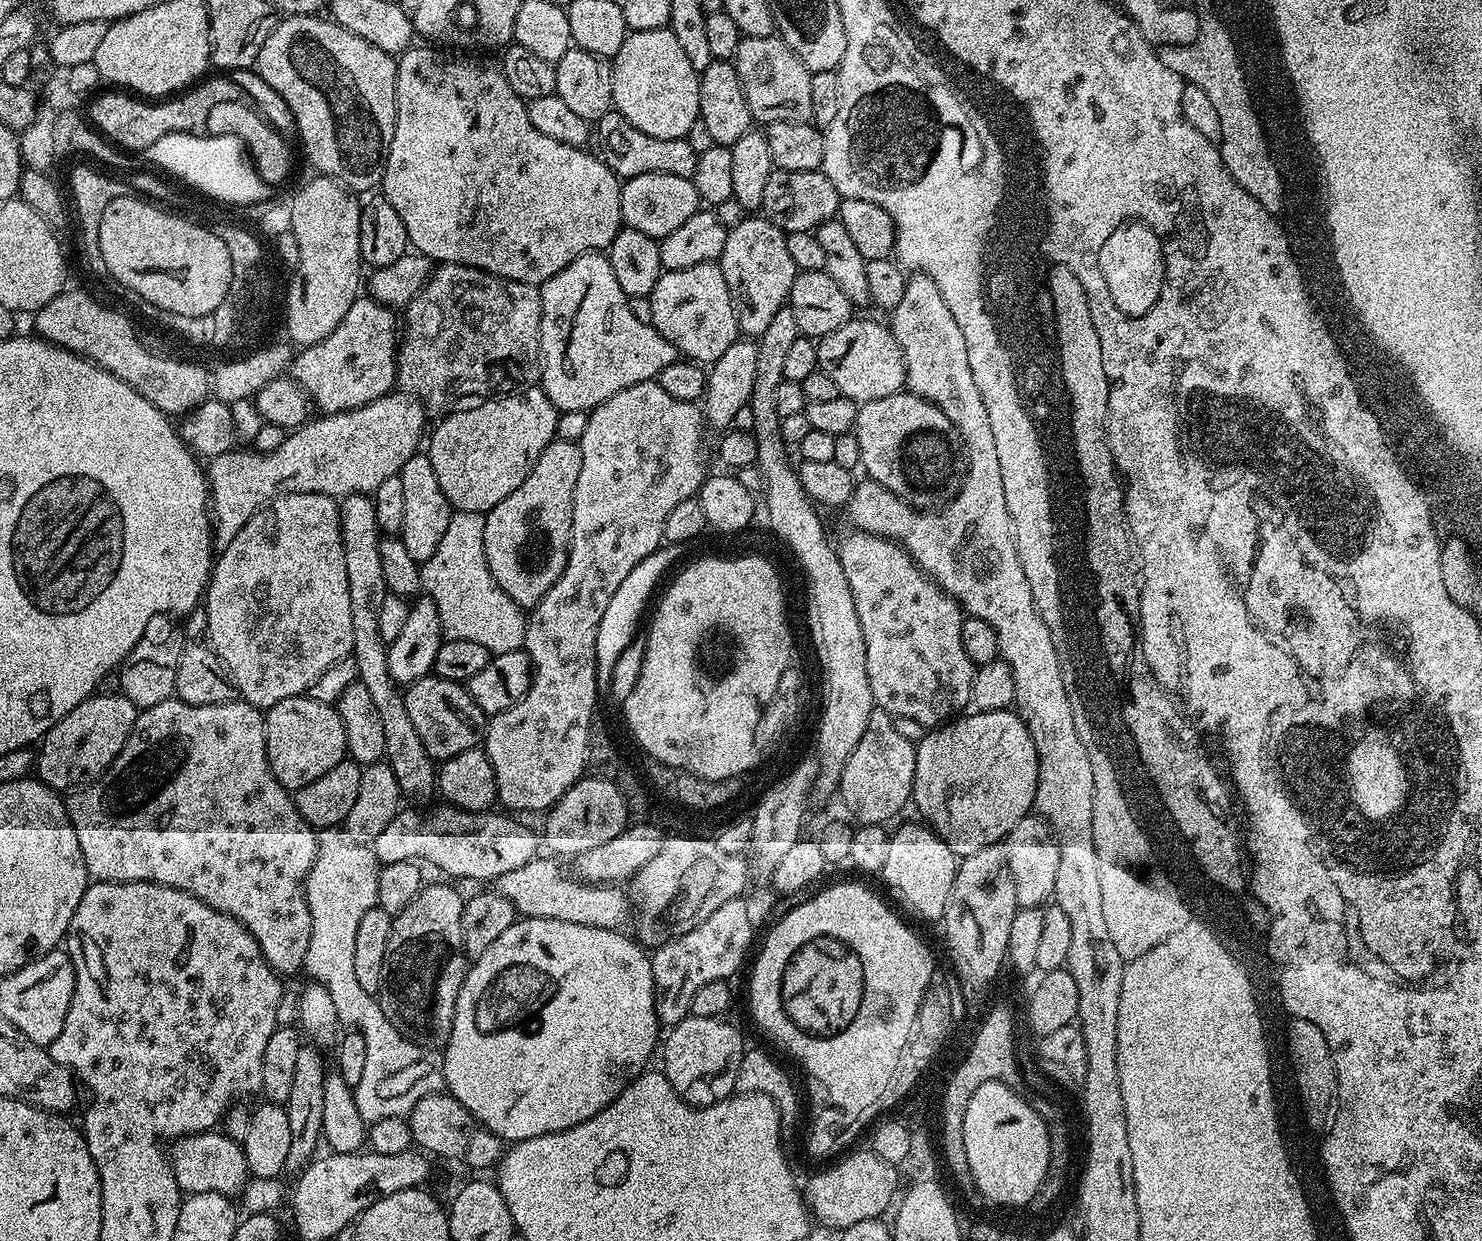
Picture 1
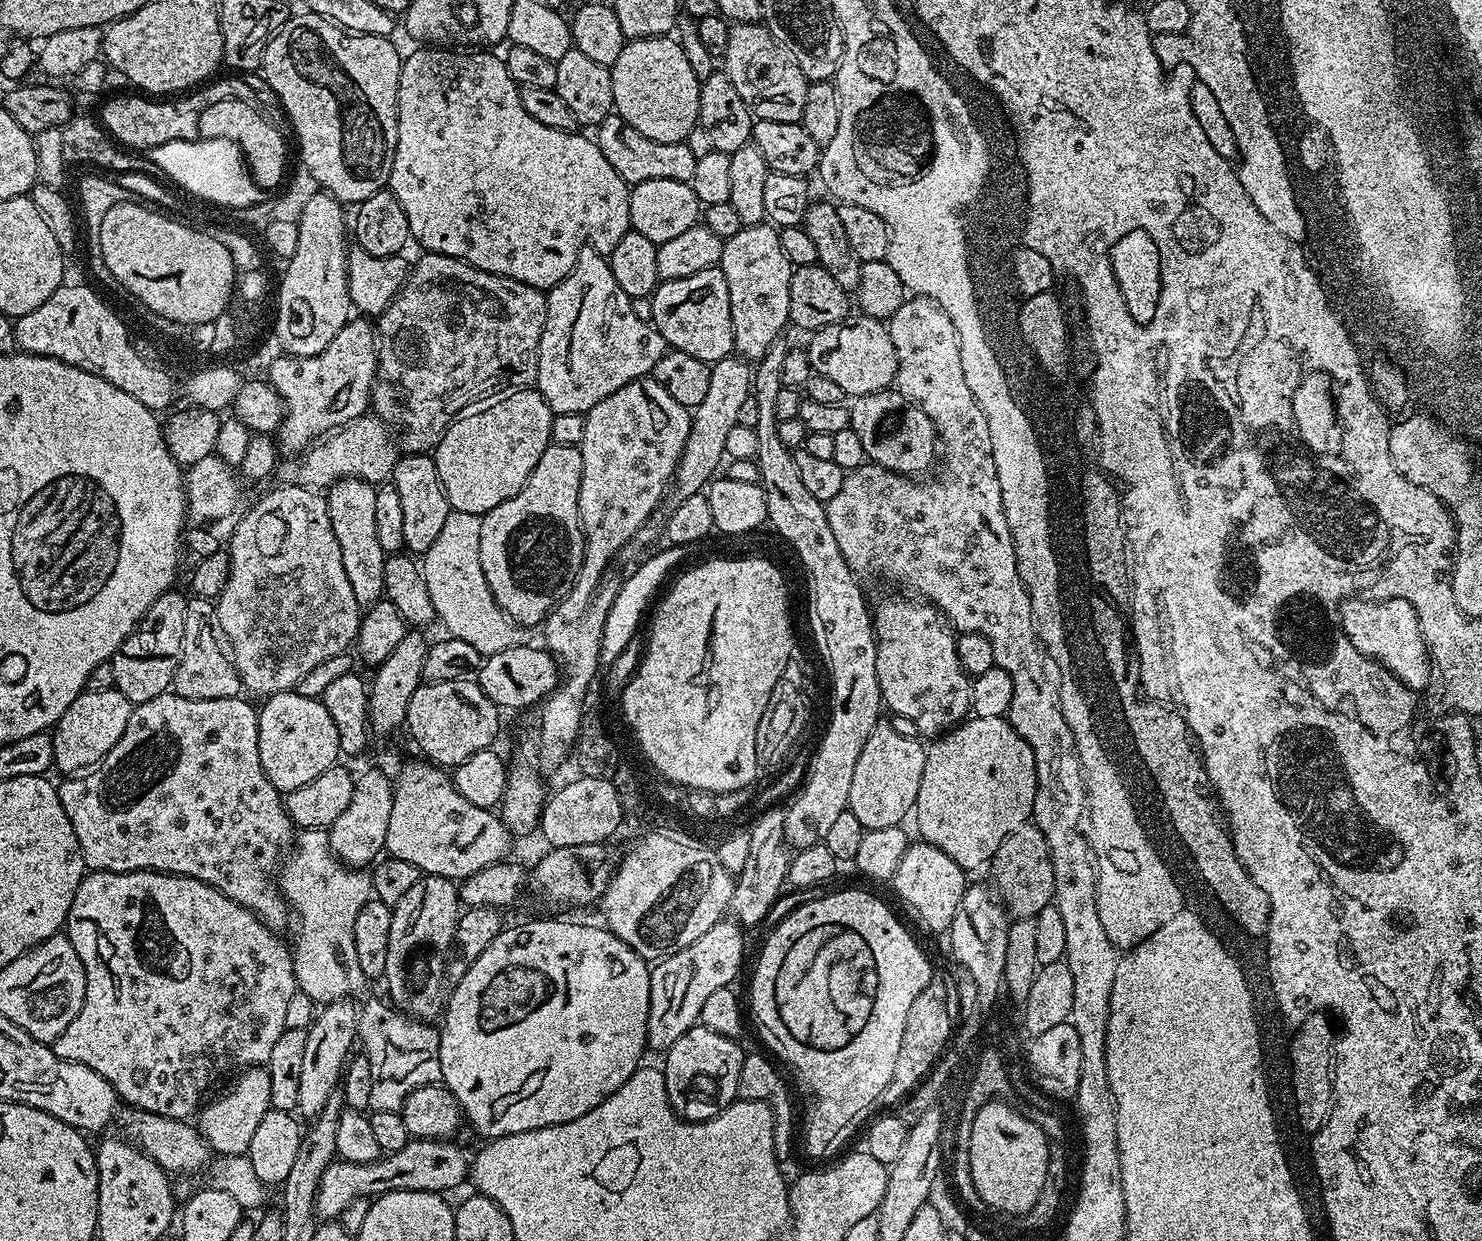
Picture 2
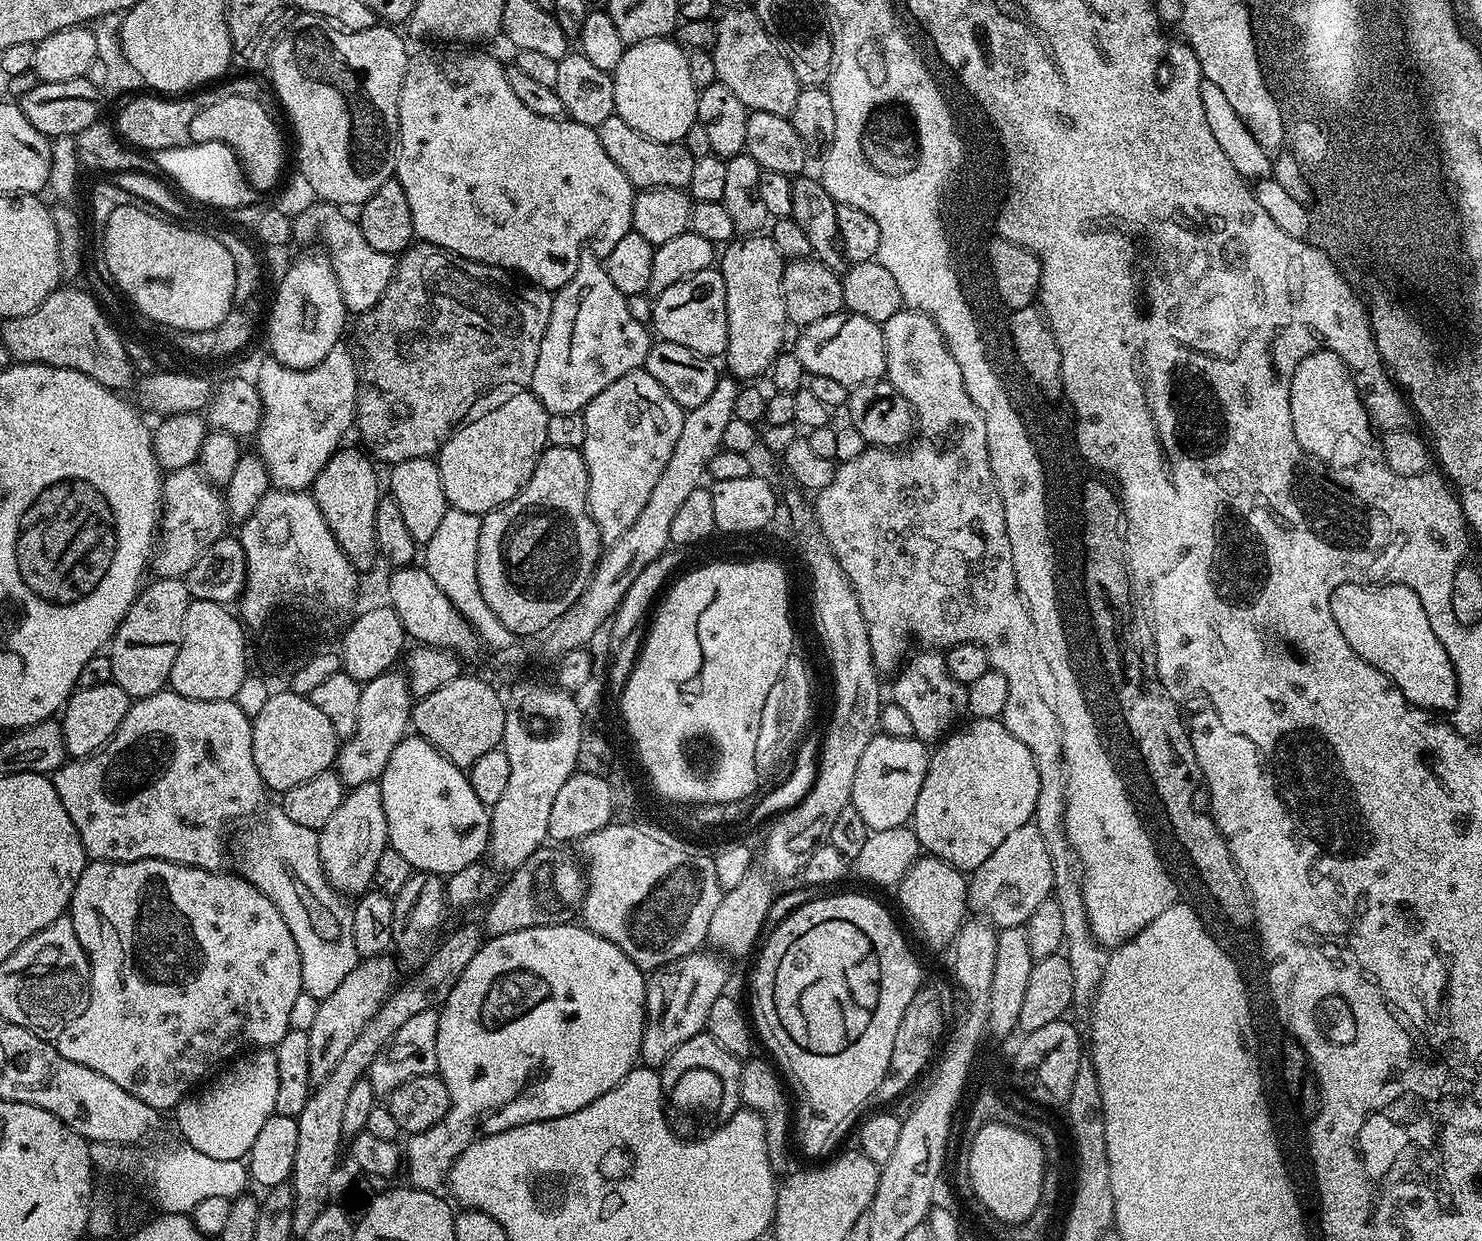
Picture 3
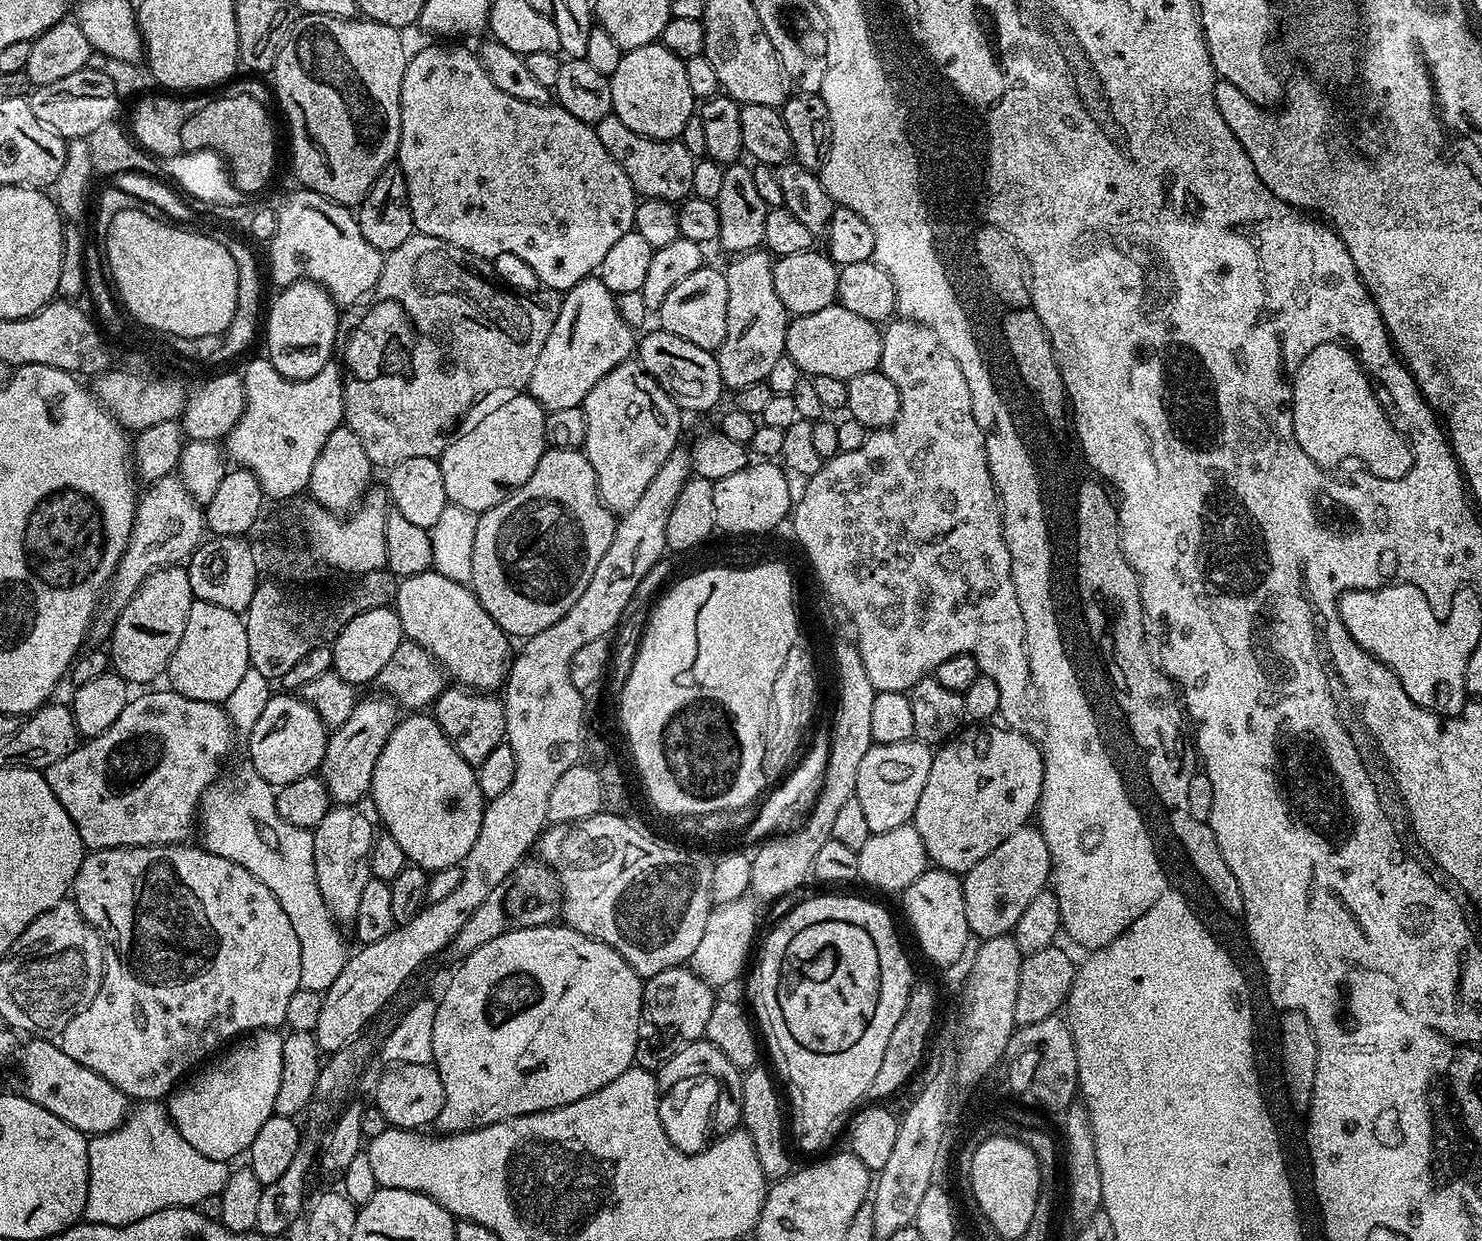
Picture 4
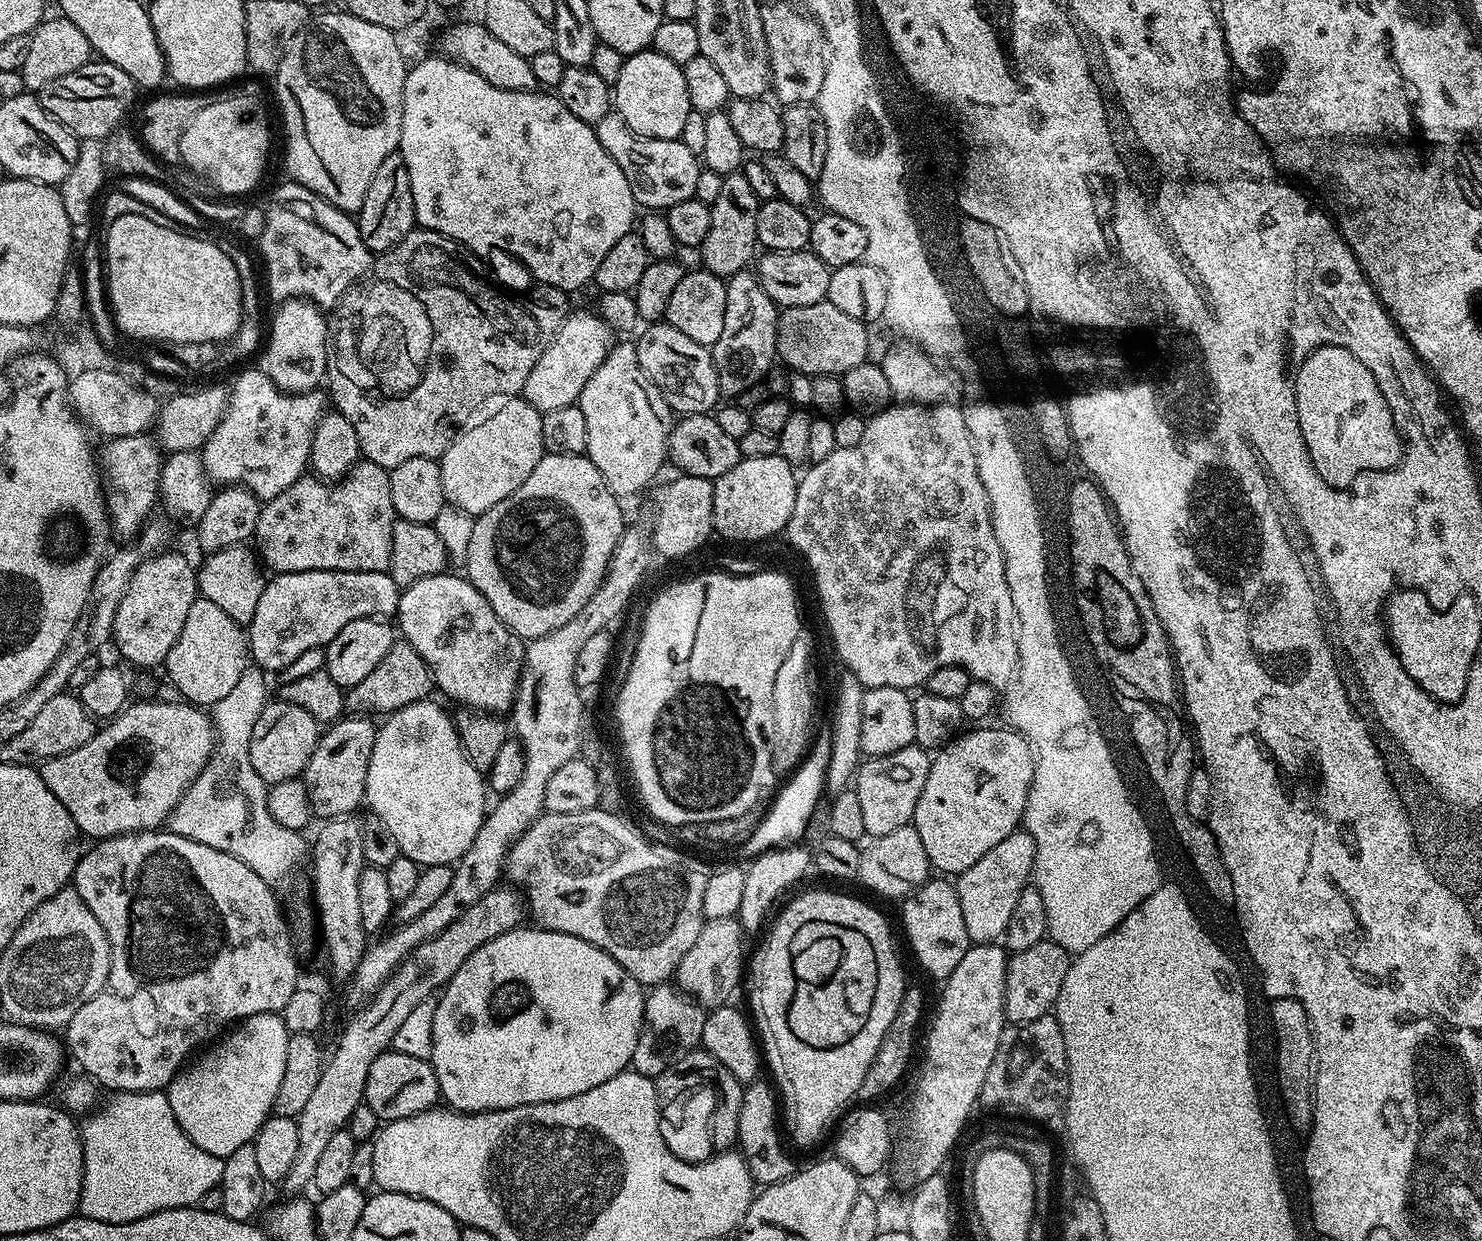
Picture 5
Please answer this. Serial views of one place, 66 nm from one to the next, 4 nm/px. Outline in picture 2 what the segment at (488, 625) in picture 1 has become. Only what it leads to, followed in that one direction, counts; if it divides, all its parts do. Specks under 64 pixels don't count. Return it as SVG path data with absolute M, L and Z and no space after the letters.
M450 510L437 540L430 546L430 550L422 553L422 571L426 590L436 610L436 620L444 623L448 631L445 633L451 639L470 642L470 646L474 646L481 657L487 658L502 650L528 644L530 638L529 629L509 618L502 606L494 602L490 586L486 586L486 574L482 574L482 558L478 558L481 538L480 516Z

